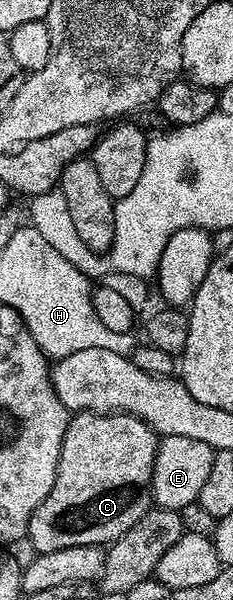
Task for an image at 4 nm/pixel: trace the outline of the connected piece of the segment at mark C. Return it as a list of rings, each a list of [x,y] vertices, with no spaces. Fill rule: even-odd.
[[[74,413],[63,436],[55,484],[51,484],[47,500],[35,508],[29,521],[28,537],[37,553],[59,552],[59,548],[79,548],[79,544],[104,547],[123,536],[131,524],[143,520],[143,516],[154,505],[153,465],[158,441],[159,435],[150,426],[130,414]]]

